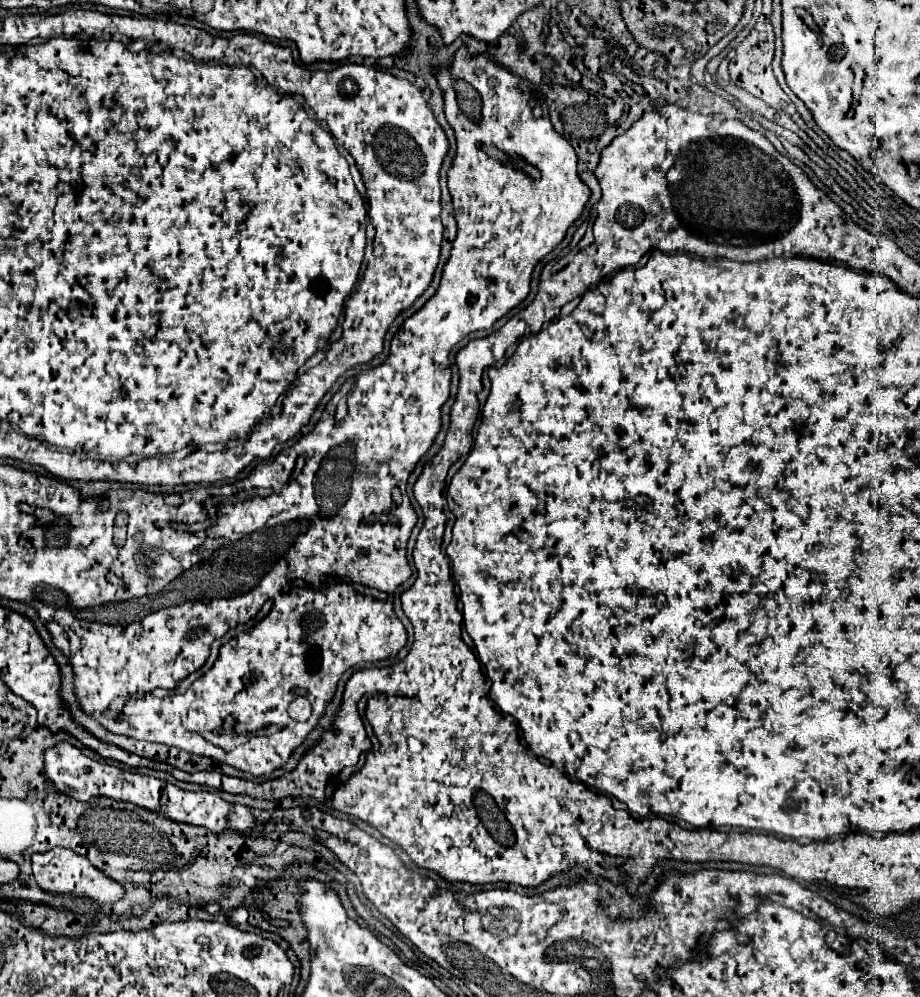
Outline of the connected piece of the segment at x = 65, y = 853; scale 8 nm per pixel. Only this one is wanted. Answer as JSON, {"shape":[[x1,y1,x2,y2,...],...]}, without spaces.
{"shape":[[53,848,45,854,33,854,31,868,33,868,33,876,37,880,37,886,51,894,81,896,81,898,89,898,89,900,97,902,99,906,115,904,125,894,125,888,117,880,113,880,109,874,95,868,85,856,81,856,69,848]]}

